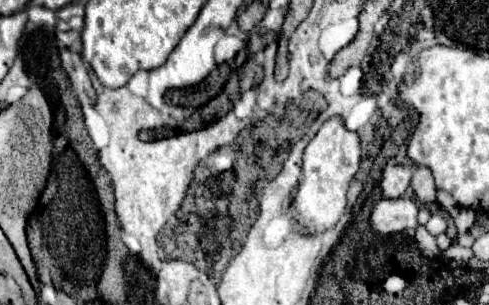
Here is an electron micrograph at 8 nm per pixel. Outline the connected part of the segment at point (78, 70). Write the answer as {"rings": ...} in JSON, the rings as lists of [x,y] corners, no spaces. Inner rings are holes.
{"rings":[[[65,49],[65,51],[61,51],[61,61],[63,61],[63,69],[67,71],[67,75],[71,79],[71,89],[75,93],[75,97],[79,99],[79,103],[95,105],[97,95],[95,95],[95,89],[91,85],[89,73],[87,73],[87,67],[85,67],[81,55]]]}

